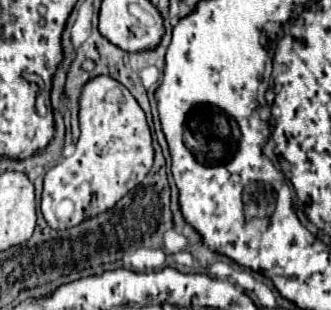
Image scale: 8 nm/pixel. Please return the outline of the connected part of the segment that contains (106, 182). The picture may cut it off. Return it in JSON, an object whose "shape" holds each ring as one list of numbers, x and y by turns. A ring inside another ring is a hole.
{"shape":[[97,76,85,84,81,92,79,122,81,136,77,140,75,152,45,174,41,214,45,222,55,230,67,230,89,216,99,216,111,210,129,190,141,184,155,158,145,112,131,96,131,92,111,76],[65,198,69,198,75,206,69,222,61,222,55,214,57,204]]}

